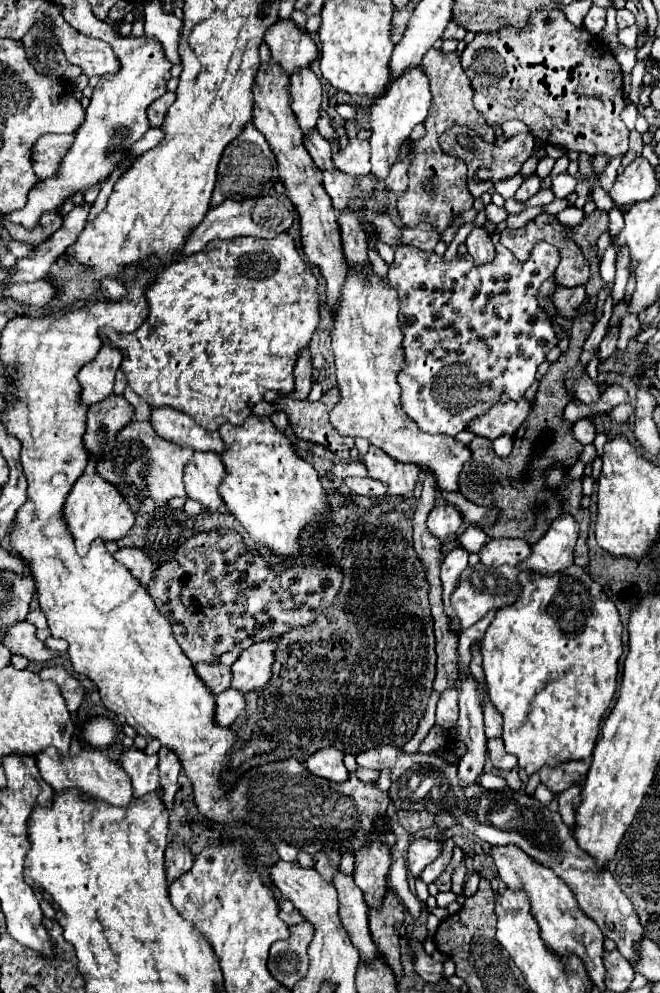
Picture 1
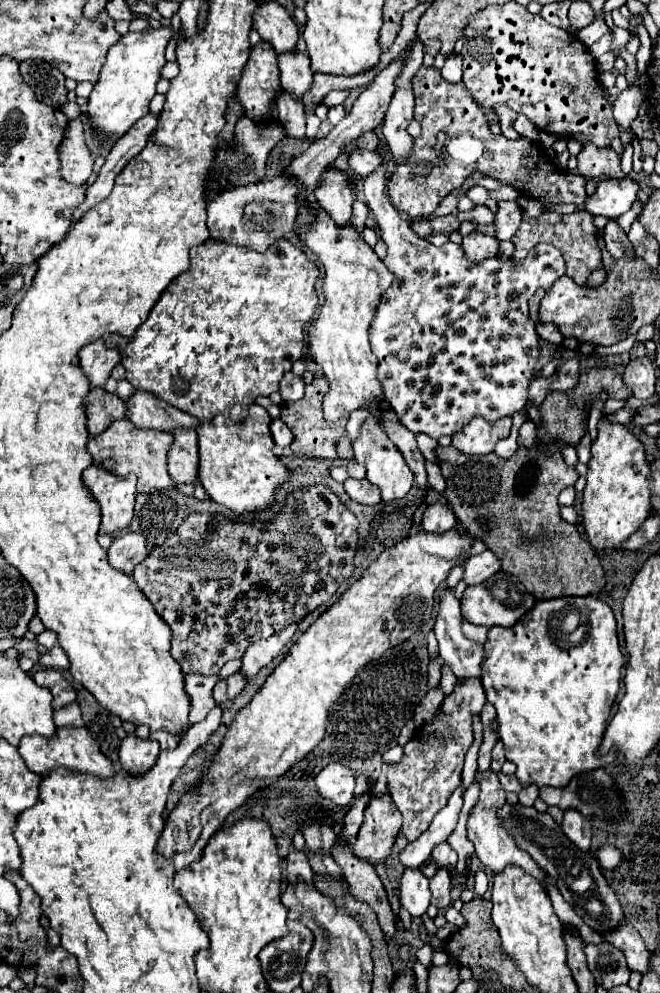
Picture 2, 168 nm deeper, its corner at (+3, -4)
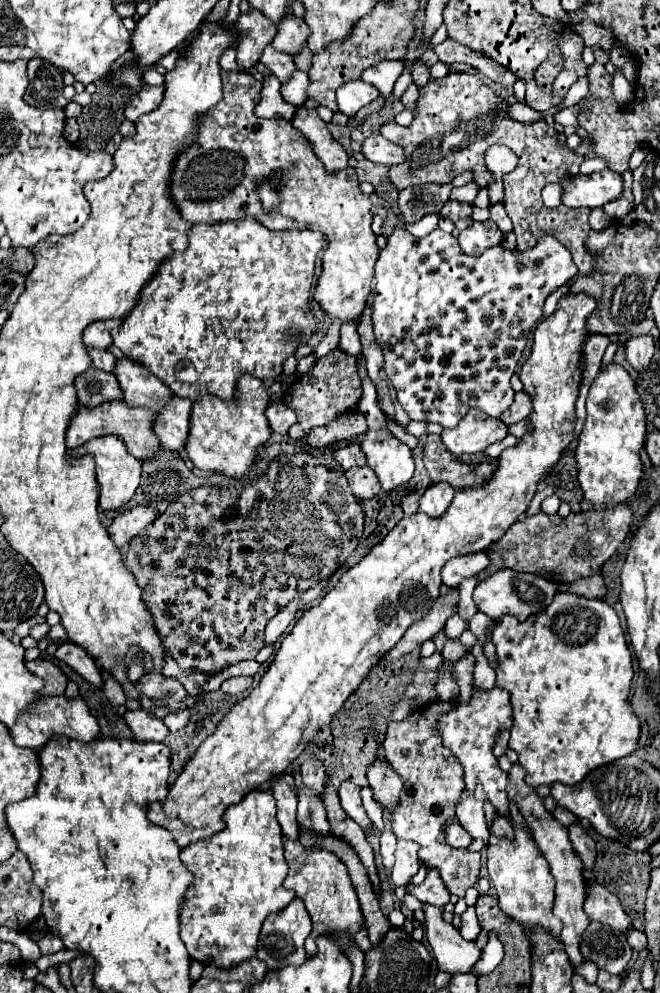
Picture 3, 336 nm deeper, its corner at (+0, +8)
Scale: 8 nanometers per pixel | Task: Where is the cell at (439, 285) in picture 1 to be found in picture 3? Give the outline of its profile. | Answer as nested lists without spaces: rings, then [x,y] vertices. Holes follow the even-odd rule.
[[[395,230],[389,238],[387,238],[387,248],[379,254],[379,260],[375,264],[375,284],[373,284],[373,292],[371,292],[371,306],[373,306],[373,328],[375,328],[375,338],[379,342],[379,346],[383,348],[385,354],[385,372],[393,384],[393,388],[397,388],[397,396],[401,400],[401,406],[405,408],[405,412],[409,414],[411,420],[419,420],[419,422],[437,422],[443,428],[455,428],[459,424],[459,420],[471,410],[477,408],[481,412],[485,412],[487,416],[501,416],[509,404],[513,402],[513,390],[509,384],[509,378],[515,372],[515,366],[523,354],[523,348],[527,344],[527,338],[531,334],[531,330],[543,320],[543,302],[545,298],[555,292],[559,286],[563,286],[567,280],[571,280],[577,274],[577,266],[571,258],[571,252],[559,244],[559,240],[555,240],[553,236],[545,236],[541,238],[541,242],[523,252],[519,250],[503,250],[501,246],[493,246],[489,248],[489,252],[481,254],[481,256],[467,256],[461,252],[457,238],[453,238],[453,234],[447,234],[443,230],[433,230],[429,236],[425,238],[415,238],[405,230]]]

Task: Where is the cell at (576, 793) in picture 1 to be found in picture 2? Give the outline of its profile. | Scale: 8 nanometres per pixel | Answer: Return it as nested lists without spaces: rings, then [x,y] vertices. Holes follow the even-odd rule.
[[[568,808],[564,810],[564,820],[562,820],[562,830],[566,836],[578,844],[578,848],[588,850],[590,840],[592,840],[592,819],[582,816],[578,810]]]

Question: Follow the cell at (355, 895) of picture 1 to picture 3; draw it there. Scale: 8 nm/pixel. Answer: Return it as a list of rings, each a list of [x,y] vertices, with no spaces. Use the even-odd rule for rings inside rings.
[[[299,768],[293,770],[293,778],[295,778],[295,786],[299,790],[299,808],[297,808],[299,824],[305,826],[305,828],[315,830],[319,834],[327,834],[329,832],[329,822],[327,822],[323,802],[319,800],[319,796],[311,788],[307,788],[303,784]]]

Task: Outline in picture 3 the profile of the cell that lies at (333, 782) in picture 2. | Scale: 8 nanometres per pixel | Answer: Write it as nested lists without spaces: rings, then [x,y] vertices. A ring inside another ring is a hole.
[[[343,782],[339,788],[339,798],[341,798],[341,808],[349,814],[351,820],[355,820],[367,834],[373,834],[373,822],[369,820],[369,816],[363,810],[361,804],[361,794],[359,794],[359,786],[355,786],[353,782]]]

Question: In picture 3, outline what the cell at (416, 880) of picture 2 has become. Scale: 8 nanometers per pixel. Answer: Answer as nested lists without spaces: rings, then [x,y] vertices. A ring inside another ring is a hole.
[[[425,906],[425,936],[435,954],[437,966],[449,974],[469,974],[481,958],[481,948],[465,940],[453,924],[441,918],[441,910]]]

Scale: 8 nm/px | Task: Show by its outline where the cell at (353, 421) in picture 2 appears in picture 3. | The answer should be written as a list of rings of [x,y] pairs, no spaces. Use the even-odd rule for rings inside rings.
[[[343,322],[341,326],[341,344],[339,344],[341,350],[353,354],[355,358],[361,354],[361,344],[359,344],[359,336],[357,336],[357,330],[355,330],[355,322]]]

